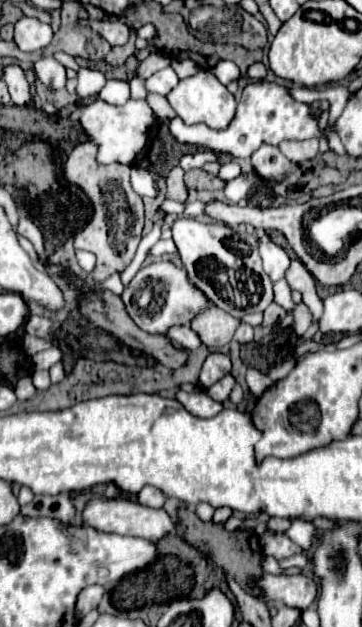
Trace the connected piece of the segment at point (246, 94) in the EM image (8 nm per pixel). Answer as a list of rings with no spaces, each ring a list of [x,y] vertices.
[[[253,82],[243,90],[243,96],[237,104],[235,118],[231,124],[223,130],[213,130],[207,124],[185,124],[179,116],[169,120],[169,130],[171,134],[185,144],[193,146],[205,146],[207,150],[219,154],[227,152],[233,158],[249,158],[263,142],[277,146],[281,140],[305,140],[305,138],[319,138],[319,128],[317,128],[317,118],[311,114],[311,108],[307,104],[295,102],[289,94],[287,88],[273,84],[273,82]]]

